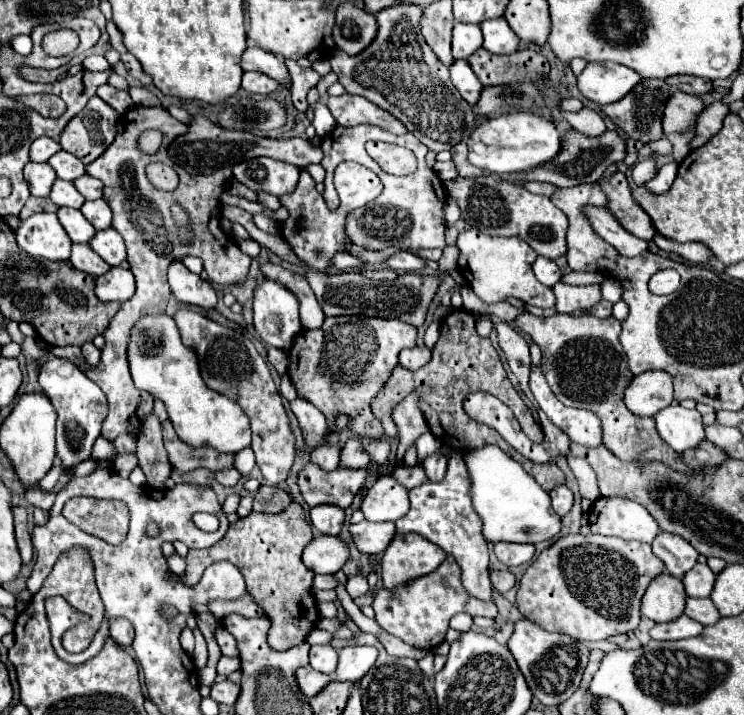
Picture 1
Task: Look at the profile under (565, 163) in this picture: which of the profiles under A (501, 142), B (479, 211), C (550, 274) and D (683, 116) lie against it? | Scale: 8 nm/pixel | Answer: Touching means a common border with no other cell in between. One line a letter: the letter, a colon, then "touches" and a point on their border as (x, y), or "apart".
A: touches (538, 166)
B: touches (511, 180)
C: apart
D: apart

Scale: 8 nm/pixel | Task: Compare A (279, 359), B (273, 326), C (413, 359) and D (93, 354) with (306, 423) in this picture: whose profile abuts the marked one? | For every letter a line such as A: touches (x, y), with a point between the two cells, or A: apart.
A: apart
B: apart
C: apart
D: apart

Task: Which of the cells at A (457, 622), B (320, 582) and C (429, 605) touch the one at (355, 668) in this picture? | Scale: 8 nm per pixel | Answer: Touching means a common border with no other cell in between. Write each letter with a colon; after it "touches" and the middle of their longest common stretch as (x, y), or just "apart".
A: apart
B: apart
C: apart

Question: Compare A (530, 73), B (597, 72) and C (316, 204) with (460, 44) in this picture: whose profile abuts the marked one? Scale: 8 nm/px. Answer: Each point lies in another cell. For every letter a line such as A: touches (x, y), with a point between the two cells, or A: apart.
A: touches (473, 52)
B: apart
C: apart

